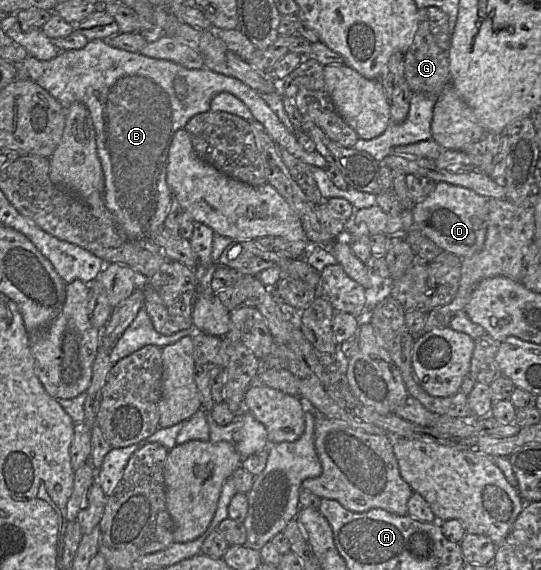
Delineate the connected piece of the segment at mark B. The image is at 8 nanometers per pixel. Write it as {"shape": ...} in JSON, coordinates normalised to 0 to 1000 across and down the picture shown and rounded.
{"shape":[[[174,68],[174,70],[166,70],[150,86],[113,89],[113,93],[105,96],[102,102],[91,105],[89,109],[83,109],[83,125],[76,133],[76,137],[67,142],[67,146],[72,151],[76,151],[79,156],[89,160],[107,179],[111,179],[111,182],[120,191],[124,191],[137,179],[153,181],[163,191],[172,212],[176,232],[177,232],[179,268],[189,289],[189,298],[194,312],[194,330],[192,330],[194,361],[209,375],[209,379],[213,381],[214,388],[218,389],[220,396],[229,405],[229,409],[244,419],[262,419],[262,418],[272,419],[272,416],[275,416],[275,407],[298,405],[305,398],[303,395],[305,384],[314,370],[314,361],[318,353],[318,339],[309,321],[309,286],[311,286],[312,260],[320,246],[322,235],[331,226],[340,226],[346,214],[359,202],[388,195],[390,175],[397,167],[409,161],[421,161],[434,167],[438,172],[442,172],[460,189],[470,209],[481,214],[490,223],[495,235],[512,254],[525,258],[547,277],[553,277],[556,282],[575,289],[575,300],[577,300],[579,311],[586,321],[586,326],[591,333],[597,351],[604,351],[616,346],[636,347],[654,361],[656,370],[697,360],[695,342],[691,340],[667,337],[647,328],[636,333],[621,328],[601,302],[601,295],[606,289],[606,284],[601,281],[601,277],[593,274],[593,270],[586,263],[579,267],[564,265],[556,258],[556,254],[551,251],[547,237],[532,230],[532,226],[518,212],[510,198],[499,189],[499,186],[482,170],[482,167],[475,160],[471,160],[470,156],[466,156],[464,153],[460,153],[458,149],[455,149],[453,146],[449,146],[447,142],[433,135],[418,133],[409,128],[396,126],[383,119],[348,121],[312,105],[287,104],[287,102],[262,96],[261,93],[240,91],[227,86],[211,84],[201,77],[198,77],[198,74],[190,68]]]}

